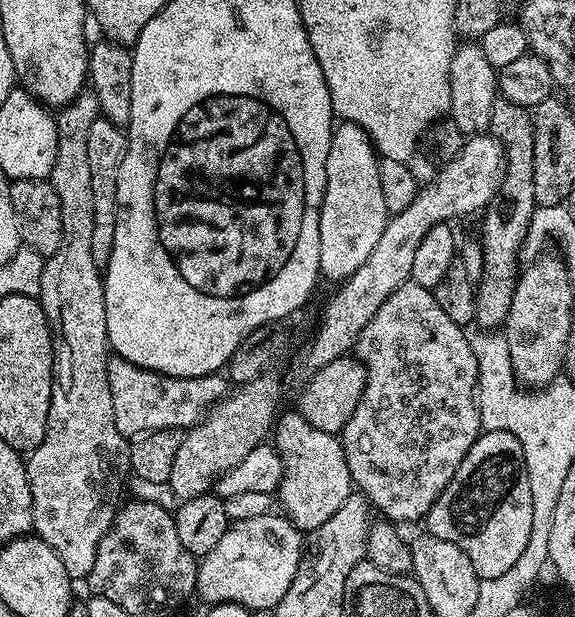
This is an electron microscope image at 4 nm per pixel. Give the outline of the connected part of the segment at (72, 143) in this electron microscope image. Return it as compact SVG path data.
M82 91L69 105L63 106L55 114L56 130L58 131L58 156L54 159L54 171L50 178L54 191L58 191L58 200L62 202L62 243L54 255L50 255L42 267L42 287L40 288L39 302L42 311L48 320L48 326L52 332L52 394L50 395L50 415L46 419L46 435L42 435L42 443L27 454L26 464L28 467L28 482L30 483L30 495L32 496L32 527L35 536L41 537L43 541L62 559L62 567L66 567L69 577L73 579L87 579L90 575L90 567L94 567L94 559L98 555L98 543L106 535L106 531L112 528L112 520L116 518L116 510L121 504L120 492L124 489L124 476L130 473L130 441L129 438L118 431L118 423L114 419L114 399L110 395L110 379L108 378L108 358L110 346L108 344L108 332L106 331L106 303L104 302L104 278L101 266L94 263L94 251L92 250L94 236L94 195L90 191L90 155L86 139L90 139L90 123L100 118L101 112L96 94L91 91Z

